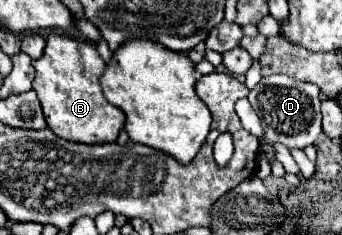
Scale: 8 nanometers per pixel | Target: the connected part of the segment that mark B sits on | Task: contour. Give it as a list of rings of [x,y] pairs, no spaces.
[[[51,32],[43,56],[31,64],[37,70],[33,90],[43,106],[47,126],[59,134],[59,138],[83,144],[105,144],[117,140],[125,124],[125,114],[103,96],[99,78],[107,64],[99,56],[97,48],[61,32]]]

